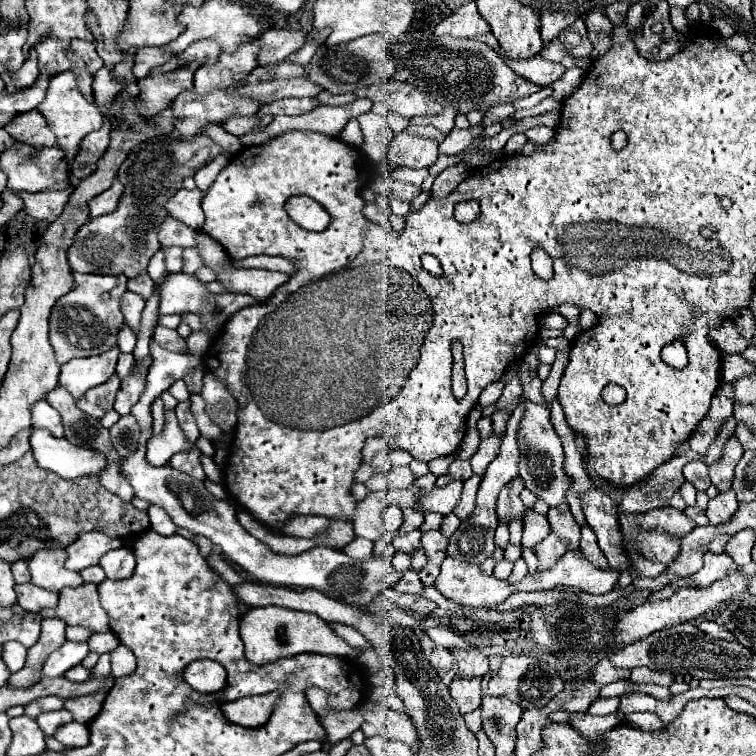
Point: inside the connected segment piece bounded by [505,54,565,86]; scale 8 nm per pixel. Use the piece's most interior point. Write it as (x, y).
(535, 69)

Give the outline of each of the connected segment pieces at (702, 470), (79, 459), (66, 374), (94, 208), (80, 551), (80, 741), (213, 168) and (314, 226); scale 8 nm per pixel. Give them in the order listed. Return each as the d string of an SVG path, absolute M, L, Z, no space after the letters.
M693 460L683 468L685 480L689 480L697 490L707 490L711 486L711 478L707 474L707 464L701 460Z
M33 428L29 444L39 468L55 472L67 480L99 474L99 468L103 468L103 456L89 448L75 446L67 438L55 438L43 428Z
M115 346L111 348L111 352L103 352L99 356L75 358L61 366L59 384L65 386L73 398L81 398L89 388L99 386L113 376L117 356L119 348Z
M115 180L109 190L101 192L101 194L97 194L97 198L89 200L89 218L97 218L107 212L113 212L117 208L121 192L123 192L123 186L119 184L119 180Z
M91 530L91 532L81 532L73 544L67 546L67 562L65 566L69 570L83 570L87 566L99 564L99 558L115 548L121 548L123 540L111 538L101 530Z
M69 722L57 728L57 732L53 734L55 740L59 740L61 744L65 744L67 748L79 748L79 746L87 746L89 744L89 730L85 724L81 722Z
M219 154L213 162L205 164L203 168L199 168L199 170L195 172L195 176L193 176L195 182L197 182L197 186L199 186L199 190L207 192L207 188L215 182L215 176L217 176L227 164L229 164L229 158L223 156L223 154Z
M293 196L285 202L287 214L305 230L321 232L329 226L329 214L309 196Z

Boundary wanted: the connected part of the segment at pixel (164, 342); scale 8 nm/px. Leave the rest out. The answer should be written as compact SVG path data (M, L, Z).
M161 324L155 330L155 340L159 340L159 344L171 352L183 354L187 348L186 342L183 342L183 338L179 338L177 330L169 330L169 328L161 326Z

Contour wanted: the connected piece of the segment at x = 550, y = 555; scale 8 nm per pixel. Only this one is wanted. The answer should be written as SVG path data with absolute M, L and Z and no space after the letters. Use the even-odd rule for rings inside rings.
M549 534L533 550L539 558L539 570L543 570L543 568L551 568L551 564L555 564L555 560L567 552L567 544L557 534Z

